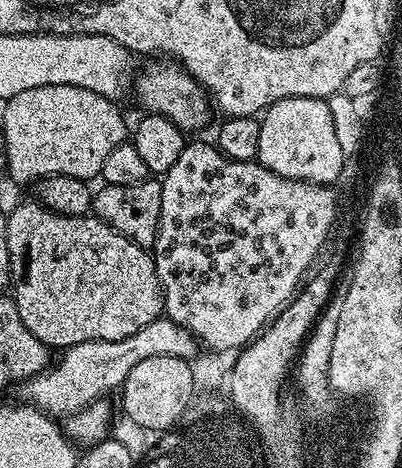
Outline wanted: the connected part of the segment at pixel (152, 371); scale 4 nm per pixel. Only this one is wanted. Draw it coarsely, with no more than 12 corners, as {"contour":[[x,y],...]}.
{"contour":[[148,357],[121,388],[122,414],[144,431],[178,424],[192,364]]}

